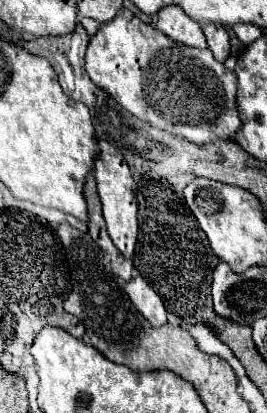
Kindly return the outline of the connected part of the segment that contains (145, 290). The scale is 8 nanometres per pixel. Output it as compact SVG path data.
M136 277L124 285L124 291L128 293L130 301L136 305L136 309L150 321L152 327L166 325L166 309L160 299L160 295L148 285L144 277Z

